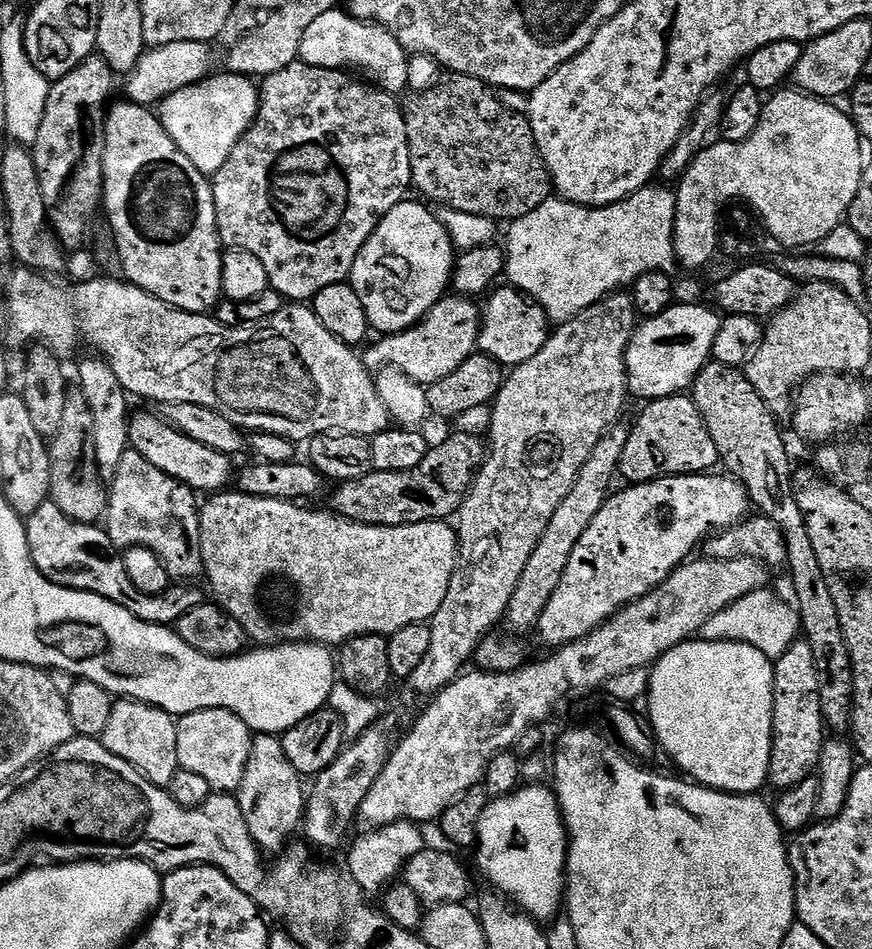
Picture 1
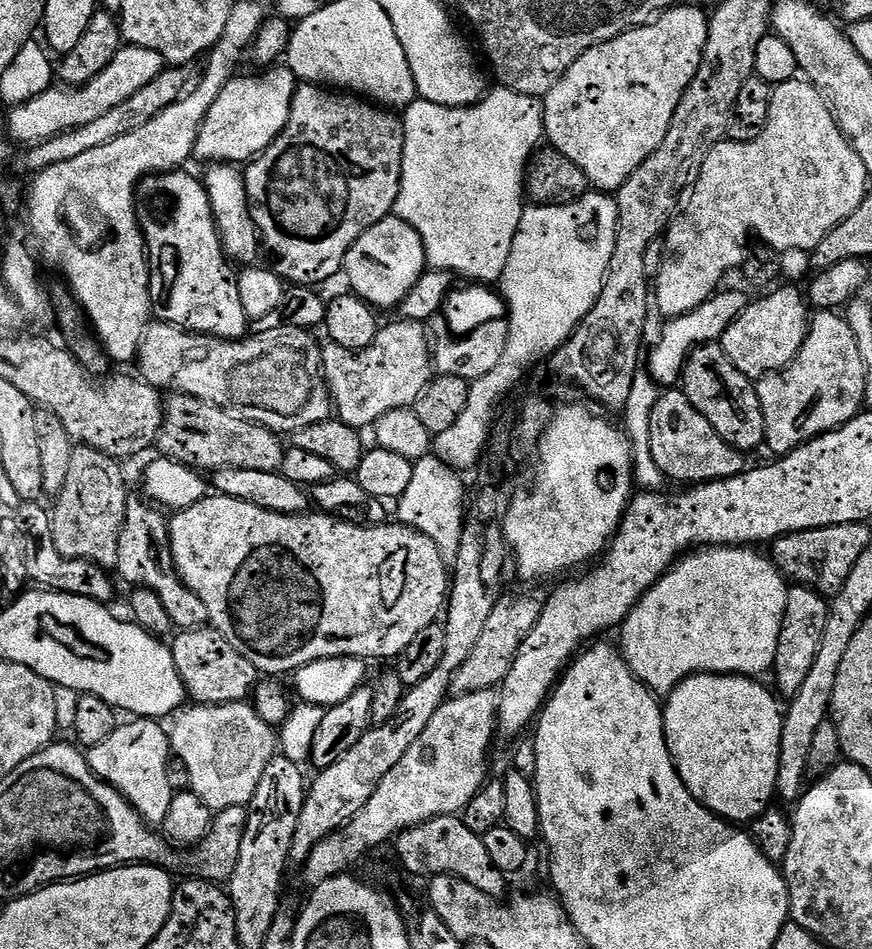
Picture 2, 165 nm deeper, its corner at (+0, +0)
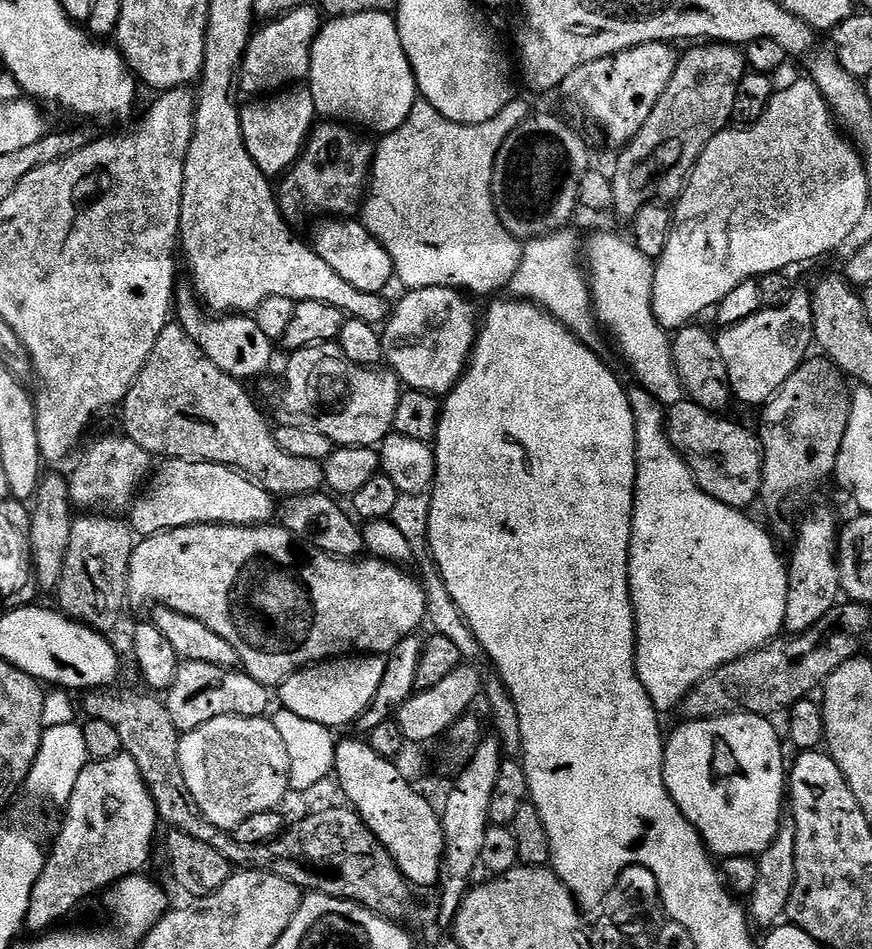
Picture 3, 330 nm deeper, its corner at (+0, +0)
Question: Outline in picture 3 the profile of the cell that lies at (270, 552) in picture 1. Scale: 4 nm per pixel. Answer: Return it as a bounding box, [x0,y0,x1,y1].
[128,522,428,686]

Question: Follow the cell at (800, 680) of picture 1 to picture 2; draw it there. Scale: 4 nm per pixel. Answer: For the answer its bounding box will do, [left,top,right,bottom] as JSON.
[772,587,829,698]

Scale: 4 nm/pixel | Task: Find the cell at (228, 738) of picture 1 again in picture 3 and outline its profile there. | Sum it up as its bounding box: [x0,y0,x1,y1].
[180,716,290,833]

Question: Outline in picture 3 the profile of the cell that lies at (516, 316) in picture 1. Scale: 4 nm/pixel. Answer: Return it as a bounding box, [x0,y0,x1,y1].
[382,286,478,397]

